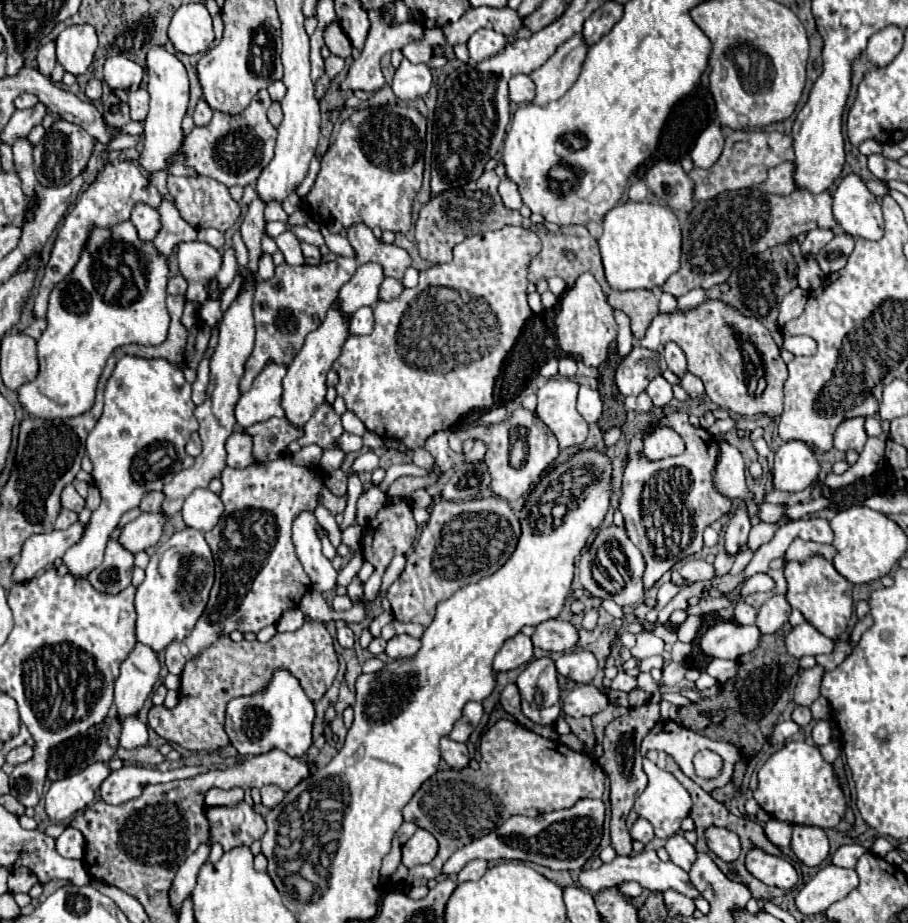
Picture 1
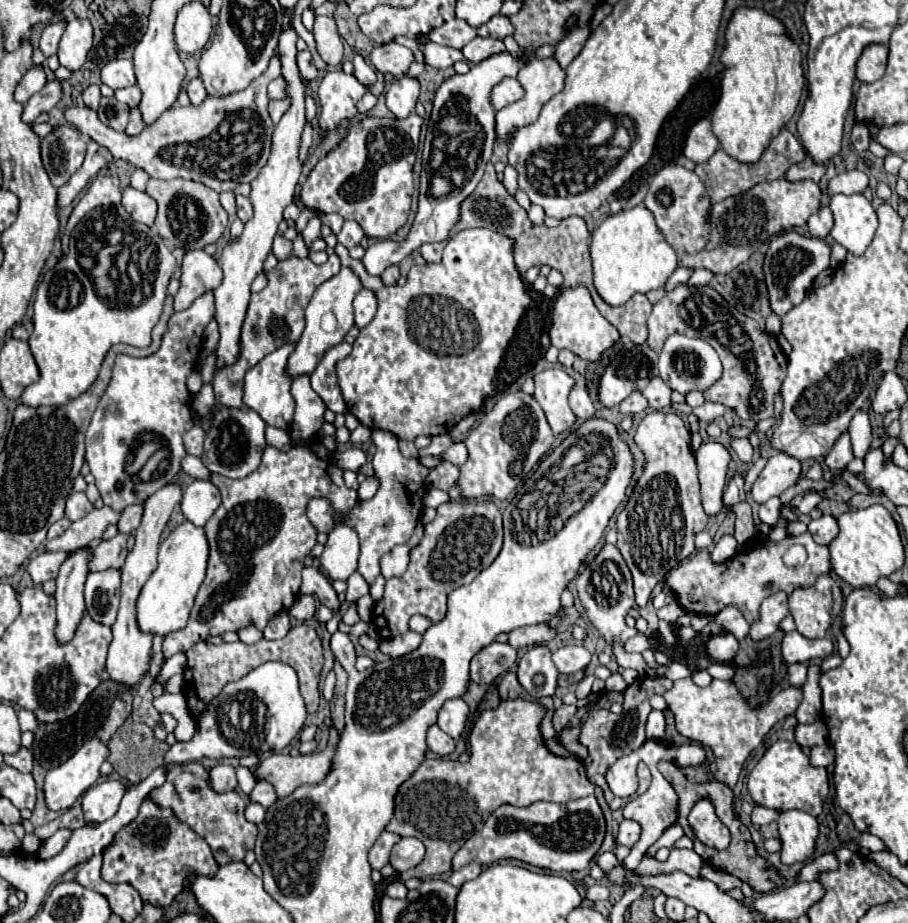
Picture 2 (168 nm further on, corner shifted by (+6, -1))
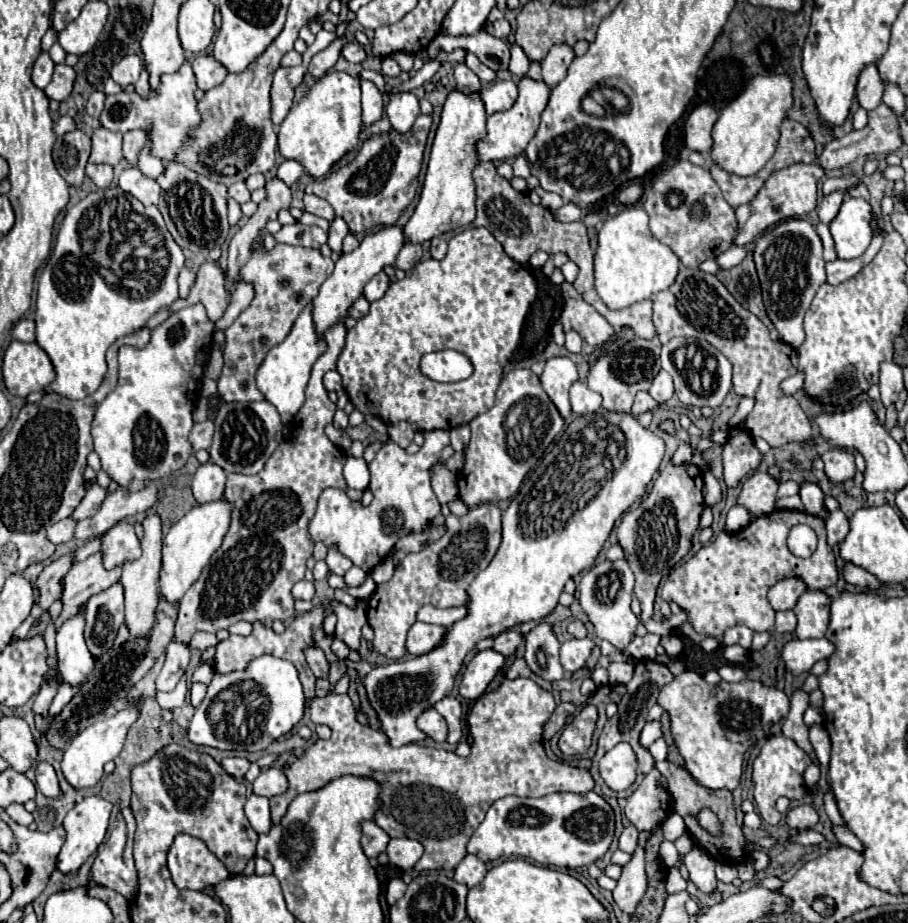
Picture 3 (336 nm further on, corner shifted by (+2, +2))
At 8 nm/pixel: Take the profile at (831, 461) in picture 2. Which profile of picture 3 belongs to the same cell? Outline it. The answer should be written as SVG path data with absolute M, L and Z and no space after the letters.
M832 448L832 450L824 452L822 460L824 460L824 472L832 484L842 484L842 482L854 478L854 474L856 474L854 456L852 456L852 452L848 452L844 448Z

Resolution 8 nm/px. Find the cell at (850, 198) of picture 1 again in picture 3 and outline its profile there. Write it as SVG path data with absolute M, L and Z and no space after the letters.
M850 196L844 198L838 216L828 224L834 238L836 258L854 260L866 252L872 240L870 218L872 208L866 200Z

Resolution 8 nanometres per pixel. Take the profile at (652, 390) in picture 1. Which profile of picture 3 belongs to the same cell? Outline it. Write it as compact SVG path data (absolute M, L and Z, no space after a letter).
M660 370L650 386L650 396L658 402L658 404L664 404L666 400L672 398L674 394L674 386L672 386L672 376L666 372L666 370Z

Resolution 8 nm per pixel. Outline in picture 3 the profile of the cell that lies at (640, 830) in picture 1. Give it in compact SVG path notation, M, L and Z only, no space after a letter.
M628 824L624 828L624 832L620 834L620 850L632 854L636 850L636 846L638 846L638 830L636 830L636 826Z

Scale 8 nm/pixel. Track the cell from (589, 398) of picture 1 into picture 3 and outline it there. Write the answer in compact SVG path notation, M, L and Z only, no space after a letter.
M574 382L570 388L570 404L572 404L572 412L576 416L582 414L594 414L600 408L600 394L592 392L584 382Z

